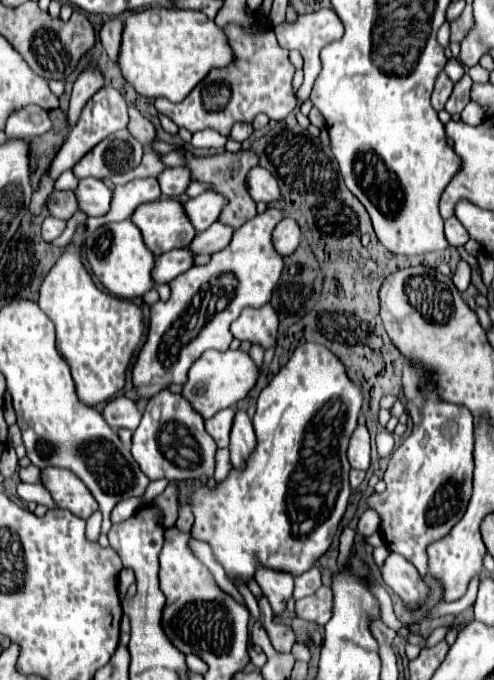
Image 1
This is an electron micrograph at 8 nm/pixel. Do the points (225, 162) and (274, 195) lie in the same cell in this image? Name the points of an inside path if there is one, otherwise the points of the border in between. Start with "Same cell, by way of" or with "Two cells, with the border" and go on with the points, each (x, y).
Two cells, with the border (257, 203), (254, 202), (254, 199), (250, 196), (250, 193), (248, 192), (247, 175), (250, 173), (250, 170), (254, 168), (254, 166), (259, 165)

